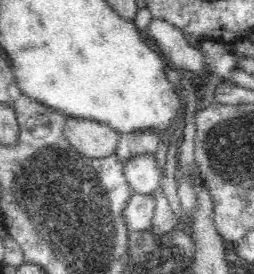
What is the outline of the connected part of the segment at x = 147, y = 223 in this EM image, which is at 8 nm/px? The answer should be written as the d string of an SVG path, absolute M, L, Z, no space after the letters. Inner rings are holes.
M132 193L127 208L123 209L123 220L126 221L129 231L152 232L151 221L153 221L156 201L154 194Z

